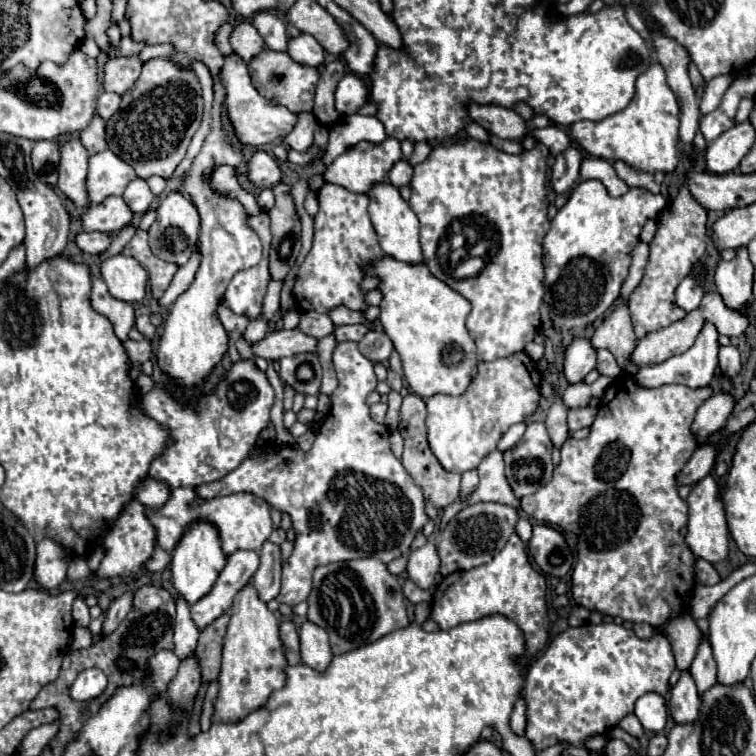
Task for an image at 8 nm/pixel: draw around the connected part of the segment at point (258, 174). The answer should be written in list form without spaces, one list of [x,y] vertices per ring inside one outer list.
[[[257,151],[249,161],[249,181],[261,189],[273,187],[281,181],[283,169],[279,167],[279,161],[271,157],[265,151]]]

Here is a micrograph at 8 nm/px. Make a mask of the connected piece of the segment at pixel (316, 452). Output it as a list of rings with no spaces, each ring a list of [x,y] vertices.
[[[345,341],[337,343],[333,349],[333,367],[339,379],[339,387],[331,395],[331,411],[325,423],[319,429],[319,435],[309,451],[297,447],[267,447],[261,457],[249,455],[235,471],[225,475],[219,481],[199,485],[195,491],[203,499],[213,499],[227,493],[255,493],[269,507],[275,507],[281,513],[287,513],[295,529],[295,549],[293,555],[283,563],[281,593],[279,601],[285,605],[297,605],[305,601],[313,589],[311,577],[313,569],[319,565],[329,565],[353,557],[377,557],[383,563],[393,561],[409,553],[409,545],[415,539],[417,531],[429,521],[425,513],[425,501],[421,489],[411,481],[401,461],[393,455],[389,447],[389,429],[379,425],[369,417],[367,395],[375,391],[378,380],[373,373],[373,363],[361,355],[357,343]]]

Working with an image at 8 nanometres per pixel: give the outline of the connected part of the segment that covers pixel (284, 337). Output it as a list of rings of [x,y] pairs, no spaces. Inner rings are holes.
[[[297,327],[273,331],[263,341],[253,345],[253,353],[267,361],[277,361],[299,353],[317,353],[317,339],[311,335],[305,335]]]

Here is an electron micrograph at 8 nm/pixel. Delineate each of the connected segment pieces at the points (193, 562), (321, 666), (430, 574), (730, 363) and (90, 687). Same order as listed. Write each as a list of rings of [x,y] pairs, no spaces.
[[[203,521],[191,523],[187,527],[187,531],[183,533],[177,549],[173,551],[173,559],[171,559],[173,587],[189,605],[193,605],[195,601],[205,597],[213,589],[225,563],[227,563],[227,559],[225,559],[225,553],[221,551],[221,541],[219,541],[217,529],[211,523],[203,523]]]
[[[305,621],[301,631],[301,659],[305,665],[309,665],[315,671],[325,671],[333,659],[329,637],[325,629],[319,629],[319,625]]]
[[[427,541],[421,549],[409,555],[409,565],[407,565],[409,579],[415,581],[415,585],[419,585],[421,589],[431,589],[437,571],[439,571],[439,555],[437,547],[431,541]]]
[[[719,347],[719,369],[727,375],[727,377],[737,377],[741,371],[741,357],[737,347]]]
[[[85,669],[77,675],[73,687],[71,687],[71,697],[75,701],[89,701],[99,697],[107,687],[107,677],[101,669]]]

